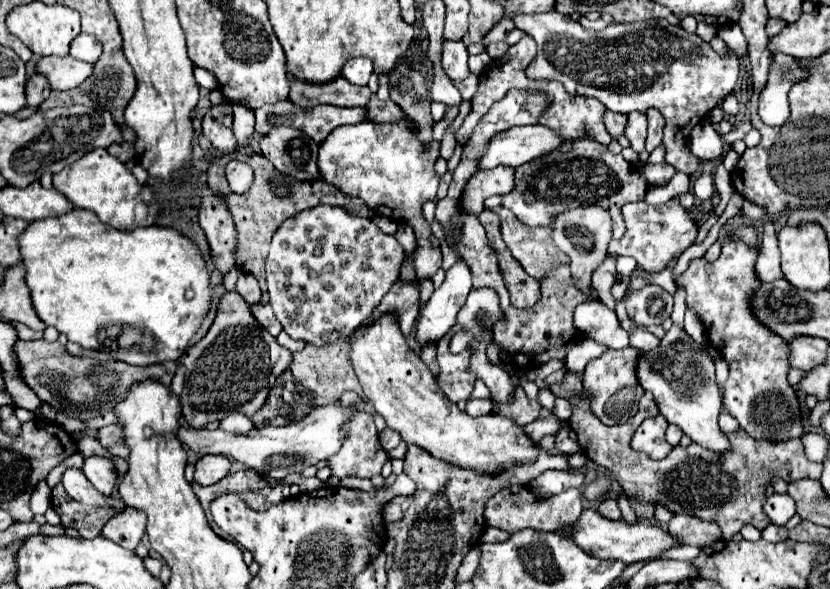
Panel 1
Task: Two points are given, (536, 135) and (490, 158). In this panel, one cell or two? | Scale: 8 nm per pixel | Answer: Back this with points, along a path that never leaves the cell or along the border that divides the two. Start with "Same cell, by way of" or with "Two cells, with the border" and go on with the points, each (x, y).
Same cell, by way of (531, 132)

